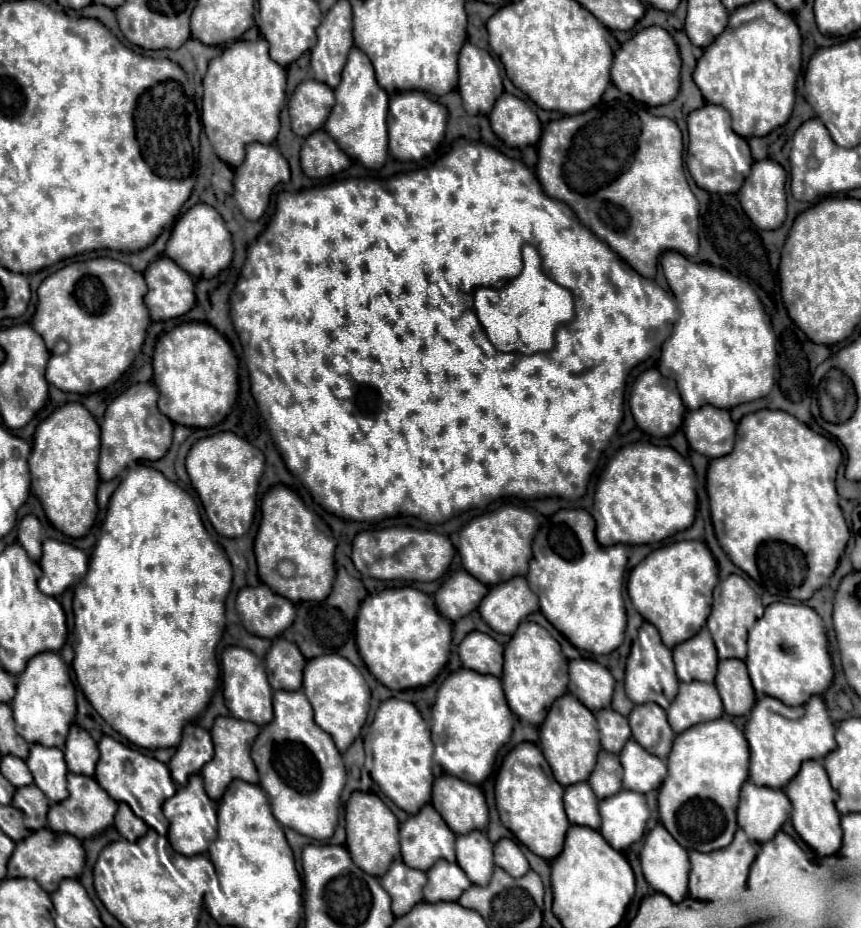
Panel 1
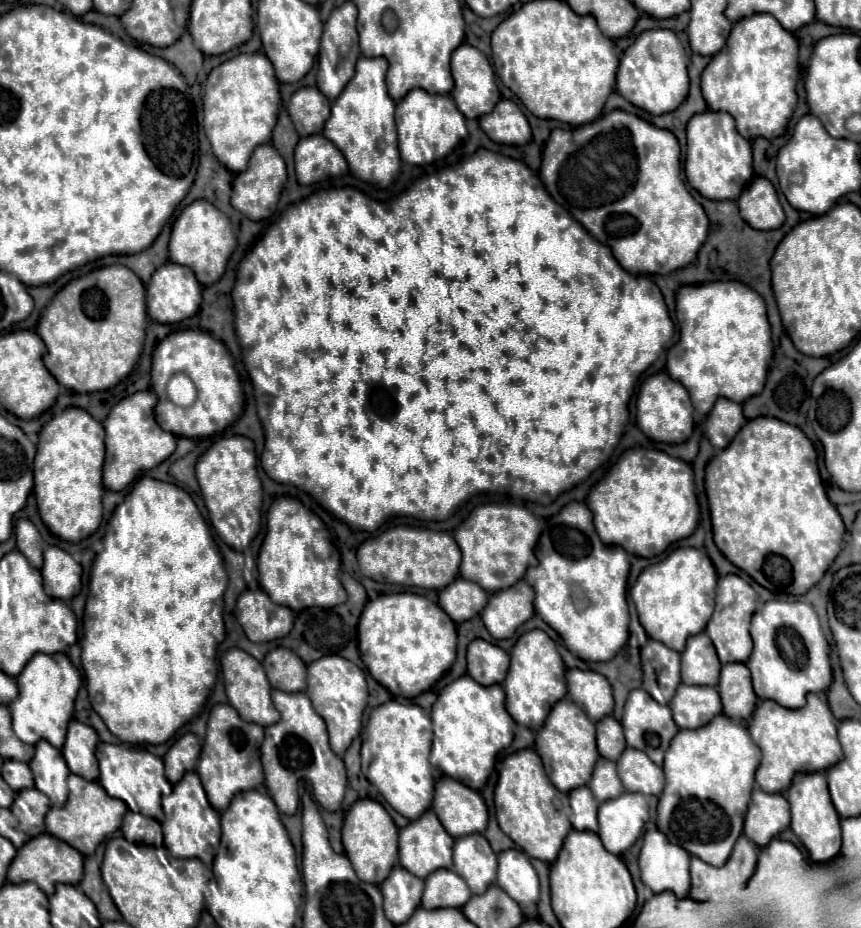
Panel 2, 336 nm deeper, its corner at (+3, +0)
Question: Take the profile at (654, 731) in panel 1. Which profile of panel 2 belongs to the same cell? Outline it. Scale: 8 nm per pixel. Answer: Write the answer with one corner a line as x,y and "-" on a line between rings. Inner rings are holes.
638,688
632,690
626,706
624,706
624,716
622,716
622,728
624,728
624,738
626,744
630,748
636,748
640,752
644,752
652,762
656,762
658,766
662,766
664,760
664,752
670,746
670,740
674,738
674,734
678,732
678,726
672,720
672,712
668,706
658,704
646,690

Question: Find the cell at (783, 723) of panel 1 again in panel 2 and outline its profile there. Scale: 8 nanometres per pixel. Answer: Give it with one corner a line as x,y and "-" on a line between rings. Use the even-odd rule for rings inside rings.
808,694
808,704
800,710
788,710
772,700
758,702
750,720
750,736
762,750
762,762
756,770
756,784
768,792
790,788
798,772
824,772
844,758
836,738
836,718
820,694

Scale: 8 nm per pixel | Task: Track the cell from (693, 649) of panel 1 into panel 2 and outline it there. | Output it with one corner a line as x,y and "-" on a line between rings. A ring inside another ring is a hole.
700,632
688,638
688,646
682,652
682,682
684,684
698,684
698,686
716,686
720,676
720,660
716,656
716,648
706,632

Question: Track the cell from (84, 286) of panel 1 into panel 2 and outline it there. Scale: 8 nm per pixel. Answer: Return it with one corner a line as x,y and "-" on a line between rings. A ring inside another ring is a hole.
122,264
104,266
68,282
46,306
36,328
48,348
46,368
74,392
108,390
126,378
140,358
144,330
144,284

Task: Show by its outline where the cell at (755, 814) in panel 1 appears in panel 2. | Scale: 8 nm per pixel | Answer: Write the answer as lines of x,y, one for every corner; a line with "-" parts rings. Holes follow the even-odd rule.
754,788
744,820
744,834
748,836
748,840
762,848
788,826
788,800
782,794
768,794
760,788

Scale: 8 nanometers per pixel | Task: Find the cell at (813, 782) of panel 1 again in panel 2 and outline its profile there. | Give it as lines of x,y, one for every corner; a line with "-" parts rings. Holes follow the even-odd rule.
800,774
788,790
792,830
800,842
810,852
814,862
824,862
824,858
834,858
840,852
840,816
832,806
826,776
820,774

